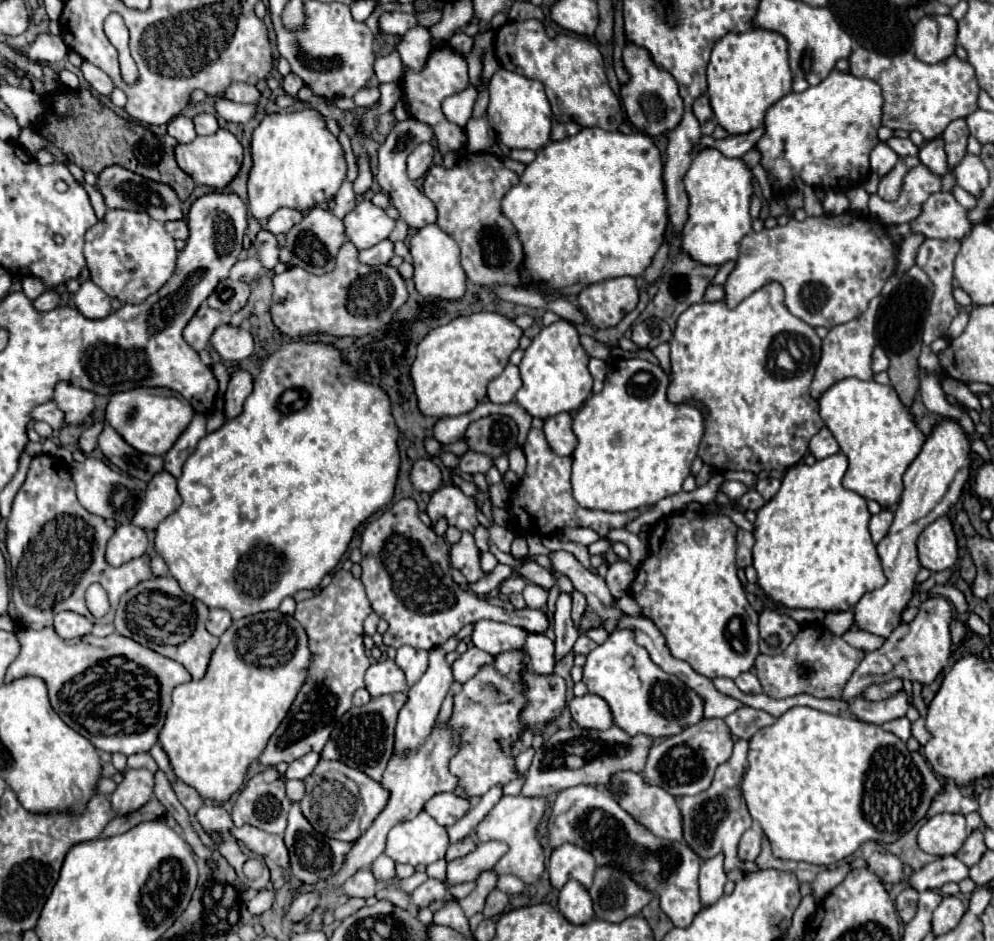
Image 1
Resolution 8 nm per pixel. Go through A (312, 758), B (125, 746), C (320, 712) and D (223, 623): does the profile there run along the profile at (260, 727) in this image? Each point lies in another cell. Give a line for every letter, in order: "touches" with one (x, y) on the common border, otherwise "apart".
A: apart
B: touches (170, 707)
C: touches (302, 684)
D: touches (226, 630)

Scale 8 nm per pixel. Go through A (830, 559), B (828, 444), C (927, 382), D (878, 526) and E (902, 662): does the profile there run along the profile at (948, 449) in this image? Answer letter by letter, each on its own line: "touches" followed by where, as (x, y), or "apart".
A: touches (882, 571)
B: apart
C: touches (958, 423)
D: touches (888, 528)
E: touches (894, 630)

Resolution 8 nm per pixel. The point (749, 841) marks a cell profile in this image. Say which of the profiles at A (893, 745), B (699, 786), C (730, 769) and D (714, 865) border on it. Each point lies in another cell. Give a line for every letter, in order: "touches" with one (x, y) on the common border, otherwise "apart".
A: touches (759, 827)
B: apart
C: touches (737, 847)
D: apart

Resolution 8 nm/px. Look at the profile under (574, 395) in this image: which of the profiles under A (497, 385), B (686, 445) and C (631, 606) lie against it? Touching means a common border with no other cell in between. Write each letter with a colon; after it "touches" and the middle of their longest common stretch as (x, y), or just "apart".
A: touches (521, 380)
B: touches (582, 404)
C: apart

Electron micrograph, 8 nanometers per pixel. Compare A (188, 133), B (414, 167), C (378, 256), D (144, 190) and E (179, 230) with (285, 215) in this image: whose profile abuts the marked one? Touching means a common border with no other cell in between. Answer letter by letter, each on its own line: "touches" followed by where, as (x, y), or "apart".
A: apart
B: apart
C: apart
D: apart
E: apart

